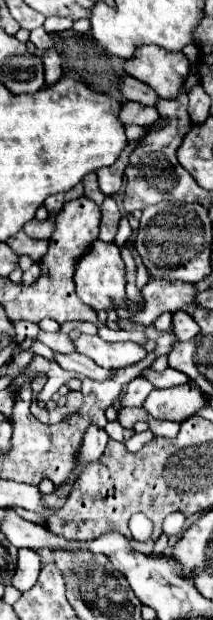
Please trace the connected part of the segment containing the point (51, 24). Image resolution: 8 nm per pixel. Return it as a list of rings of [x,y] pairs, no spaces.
[[[51,17],[51,19],[45,19],[43,29],[45,29],[47,33],[53,33],[53,31],[65,31],[65,29],[71,29],[71,25],[73,25],[73,21],[71,21],[71,19]]]

